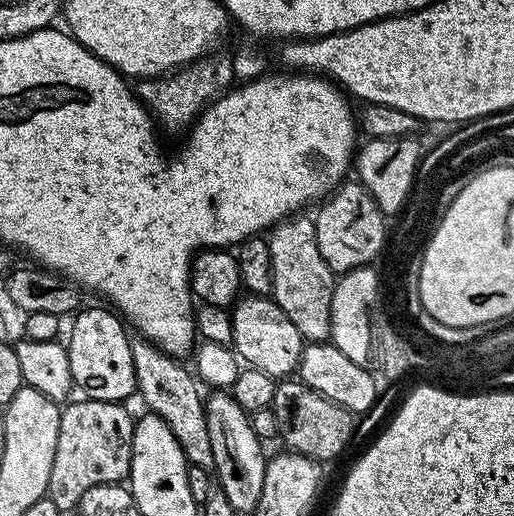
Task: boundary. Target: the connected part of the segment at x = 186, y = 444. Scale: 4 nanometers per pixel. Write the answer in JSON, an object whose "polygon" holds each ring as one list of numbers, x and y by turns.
{"polygon":[[152,351,153,353,134,352,133,362,137,375,137,387,139,397,145,400,144,408,150,413,158,413,171,427,175,439,185,452,185,458,190,466,201,469,210,468,213,465,213,451,211,447,211,435,207,431,207,419,205,418,206,398,201,397,202,382,196,372,185,365,180,365,176,356,164,351]]}

